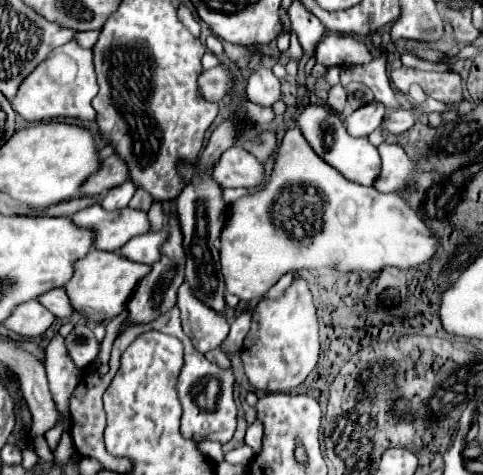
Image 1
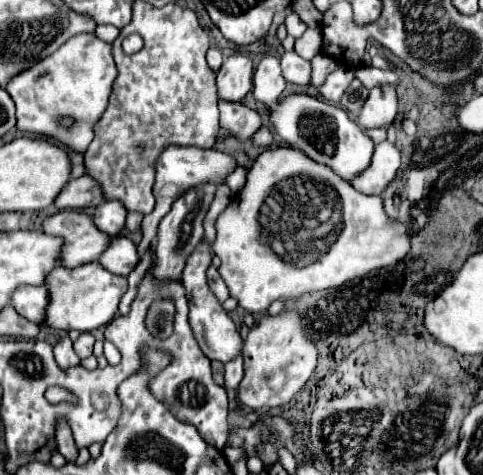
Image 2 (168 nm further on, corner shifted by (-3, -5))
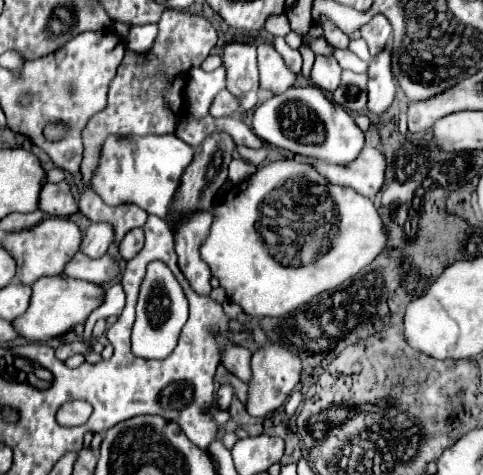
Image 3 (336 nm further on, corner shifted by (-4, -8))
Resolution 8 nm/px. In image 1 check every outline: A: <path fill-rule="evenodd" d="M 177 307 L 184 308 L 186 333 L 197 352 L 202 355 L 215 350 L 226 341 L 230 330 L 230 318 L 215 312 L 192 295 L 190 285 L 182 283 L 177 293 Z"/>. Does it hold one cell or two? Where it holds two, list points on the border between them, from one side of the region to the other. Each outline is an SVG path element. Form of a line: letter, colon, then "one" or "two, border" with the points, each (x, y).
A: one

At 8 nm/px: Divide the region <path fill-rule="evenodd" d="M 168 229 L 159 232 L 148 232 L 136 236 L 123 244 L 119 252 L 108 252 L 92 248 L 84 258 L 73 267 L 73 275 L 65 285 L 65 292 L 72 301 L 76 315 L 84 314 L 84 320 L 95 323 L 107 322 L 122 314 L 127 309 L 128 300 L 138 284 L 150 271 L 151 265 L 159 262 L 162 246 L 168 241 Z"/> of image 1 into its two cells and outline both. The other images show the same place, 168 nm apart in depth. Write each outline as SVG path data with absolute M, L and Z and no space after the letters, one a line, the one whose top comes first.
M168 229L141 234L123 244L119 254L133 260L134 263L153 265L159 262L163 254L162 246L168 241L168 238Z
M92 248L73 267L73 275L65 285L65 292L72 301L76 315L84 314L84 320L95 323L107 322L127 309L128 300L138 284L152 271L151 265L134 263L119 252L108 252Z

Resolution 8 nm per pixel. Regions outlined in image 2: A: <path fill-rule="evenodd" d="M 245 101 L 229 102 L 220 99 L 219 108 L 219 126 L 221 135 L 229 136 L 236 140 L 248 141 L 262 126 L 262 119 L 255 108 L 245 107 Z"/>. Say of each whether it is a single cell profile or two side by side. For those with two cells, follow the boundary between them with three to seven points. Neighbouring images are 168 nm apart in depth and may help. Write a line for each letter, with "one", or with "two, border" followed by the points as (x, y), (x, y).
A: one

